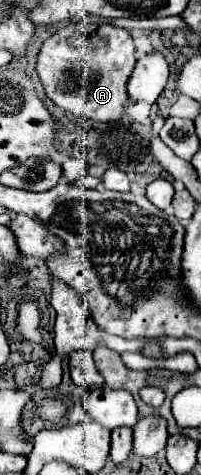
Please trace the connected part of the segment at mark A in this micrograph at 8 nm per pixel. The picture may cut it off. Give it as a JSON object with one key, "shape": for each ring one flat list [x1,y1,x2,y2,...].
{"shape":[[67,24,63,28,57,28,53,36,49,36,37,56,37,72,41,78,41,84,45,86,47,96,61,106,67,112,73,112,79,118,89,118,95,122,113,122,121,120,125,114,125,108,129,104,127,96,127,80,135,68,135,46,133,38,125,28,115,28,109,24]]}

